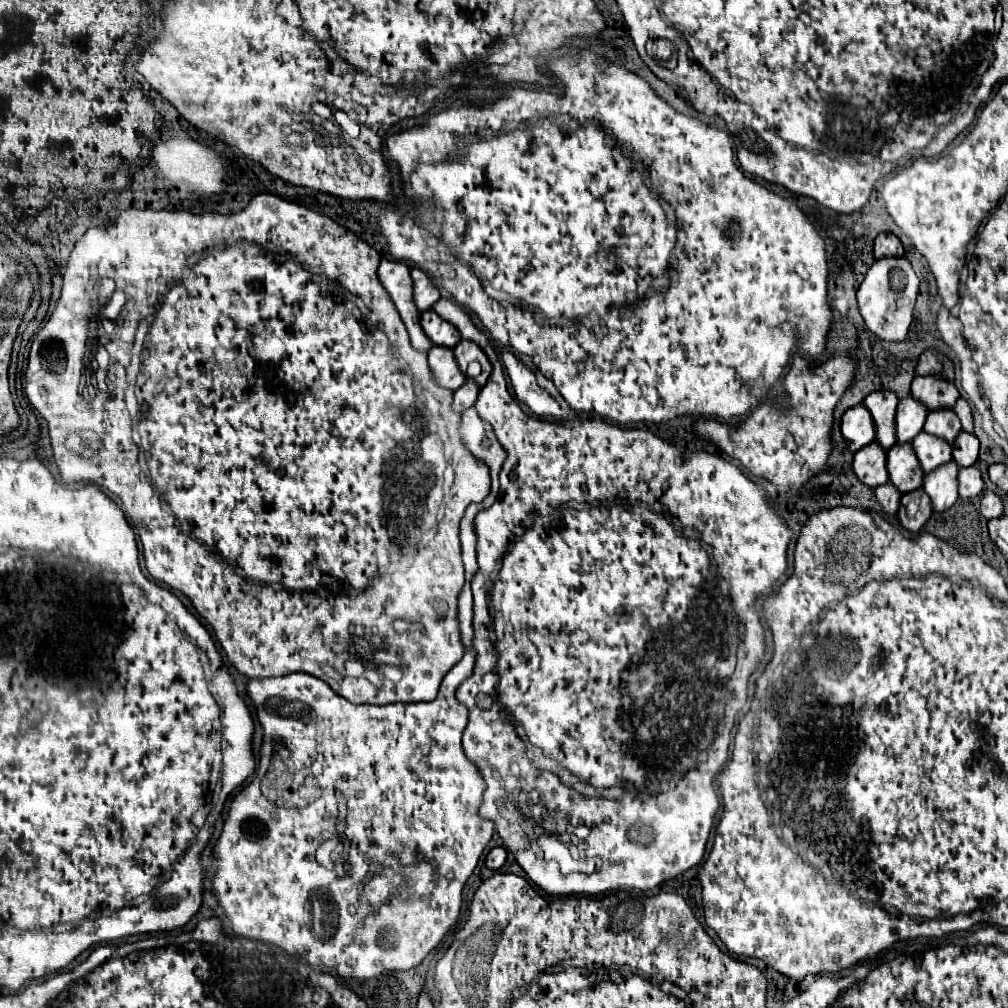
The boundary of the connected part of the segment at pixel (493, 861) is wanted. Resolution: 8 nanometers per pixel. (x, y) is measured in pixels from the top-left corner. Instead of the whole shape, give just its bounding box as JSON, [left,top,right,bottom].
[485,847,507,869]

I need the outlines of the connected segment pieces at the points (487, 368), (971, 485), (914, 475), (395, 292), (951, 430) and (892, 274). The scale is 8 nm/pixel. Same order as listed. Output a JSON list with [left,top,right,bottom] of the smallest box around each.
[[453,341,491,387],[959,465,985,499],[887,445,923,493],[379,259,433,351],[923,409,961,443],[857,257,919,341]]

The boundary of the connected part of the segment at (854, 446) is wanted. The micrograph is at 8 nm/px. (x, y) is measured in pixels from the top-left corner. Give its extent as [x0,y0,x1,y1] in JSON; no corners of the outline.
[841,405,875,453]

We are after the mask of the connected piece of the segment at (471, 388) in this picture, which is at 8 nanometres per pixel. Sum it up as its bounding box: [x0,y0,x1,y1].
[453,381,479,411]

